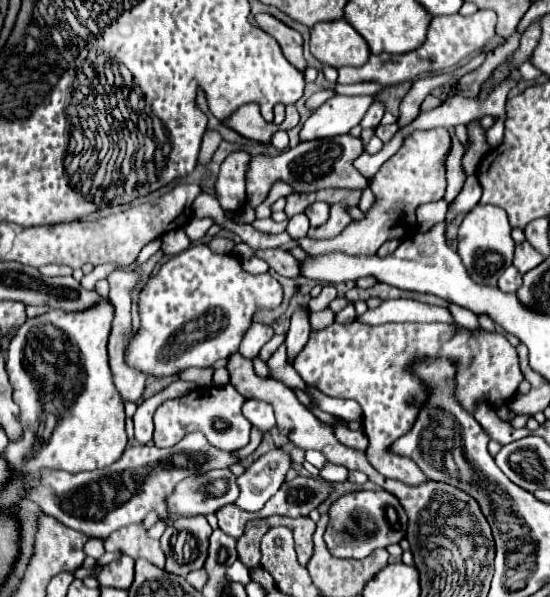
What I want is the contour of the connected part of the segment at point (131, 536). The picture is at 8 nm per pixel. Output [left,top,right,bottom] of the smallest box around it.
[104,524,164,568]

